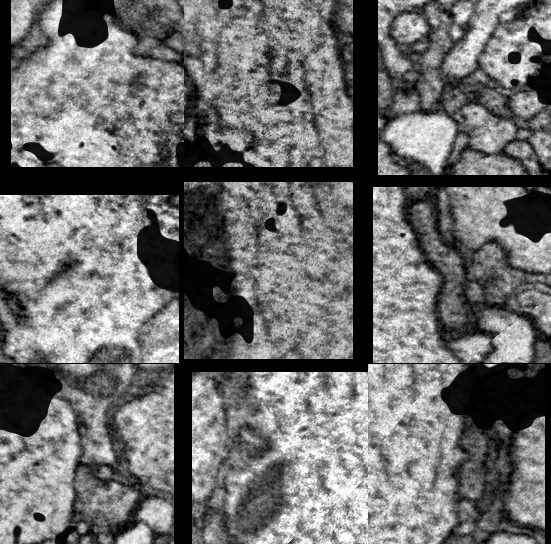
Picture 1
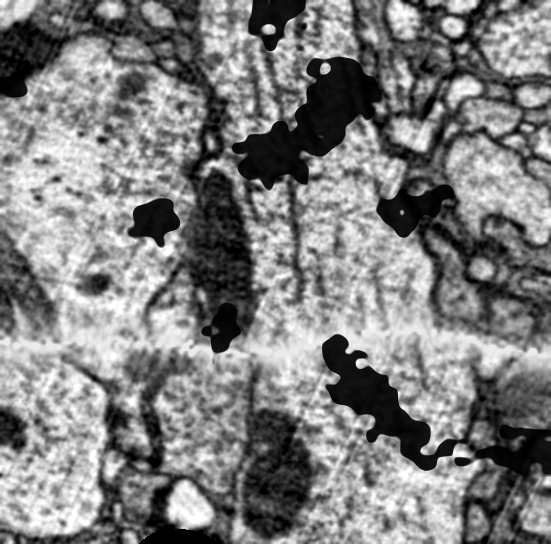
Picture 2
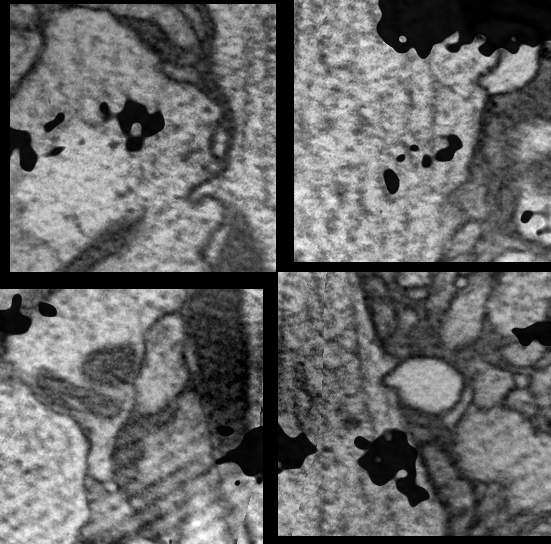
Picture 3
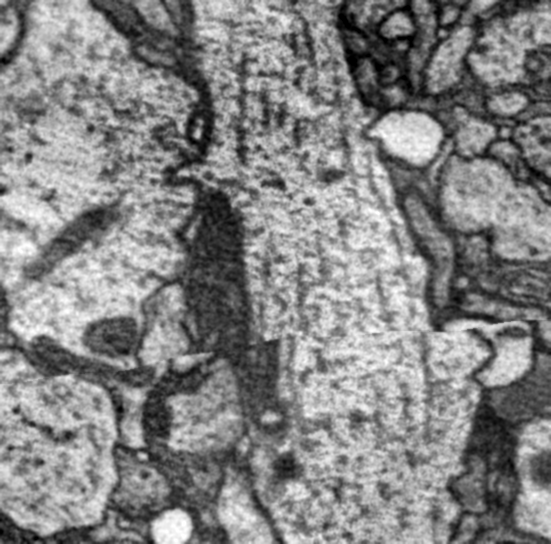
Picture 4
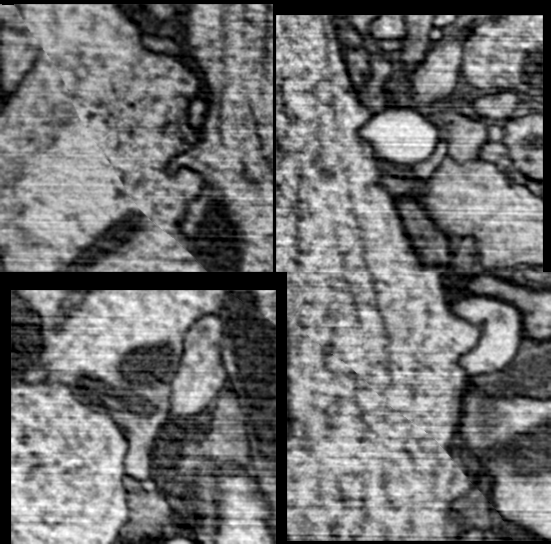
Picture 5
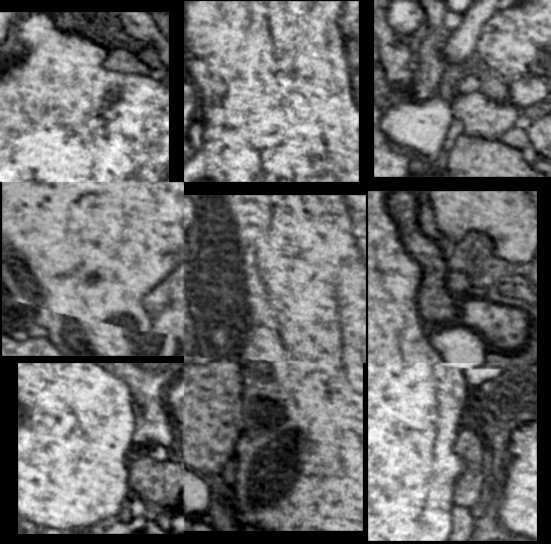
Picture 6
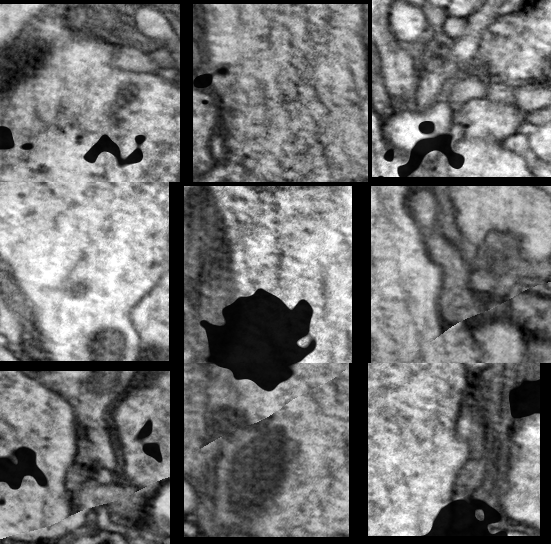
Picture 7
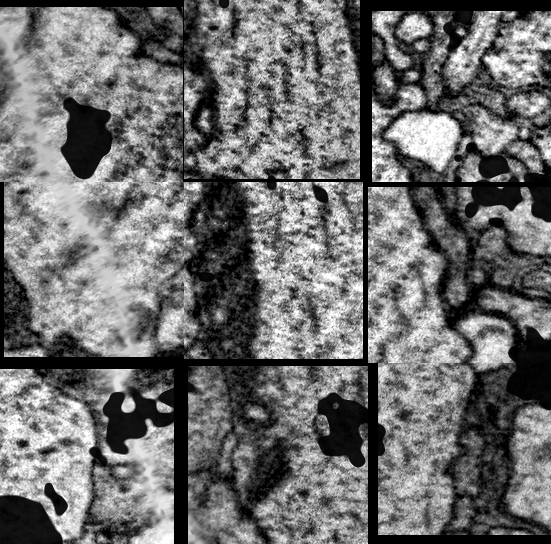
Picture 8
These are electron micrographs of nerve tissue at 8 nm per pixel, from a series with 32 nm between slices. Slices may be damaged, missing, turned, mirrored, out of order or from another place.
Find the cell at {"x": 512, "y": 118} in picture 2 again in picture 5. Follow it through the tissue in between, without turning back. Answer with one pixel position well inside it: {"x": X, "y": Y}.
{"x": 464, "y": 138}

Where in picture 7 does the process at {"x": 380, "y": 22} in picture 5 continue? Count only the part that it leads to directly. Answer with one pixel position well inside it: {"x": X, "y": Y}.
{"x": 408, "y": 23}

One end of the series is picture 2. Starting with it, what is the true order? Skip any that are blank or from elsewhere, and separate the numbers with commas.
2, 7, 6, 1, 8, 4, 3, 5

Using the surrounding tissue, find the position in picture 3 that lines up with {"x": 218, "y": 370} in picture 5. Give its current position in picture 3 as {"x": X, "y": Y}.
{"x": 180, "y": 370}

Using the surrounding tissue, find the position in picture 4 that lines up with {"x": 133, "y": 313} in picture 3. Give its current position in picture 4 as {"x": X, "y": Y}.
{"x": 133, "y": 284}

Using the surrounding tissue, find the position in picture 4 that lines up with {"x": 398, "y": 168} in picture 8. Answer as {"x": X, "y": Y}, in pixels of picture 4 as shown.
{"x": 382, "y": 167}

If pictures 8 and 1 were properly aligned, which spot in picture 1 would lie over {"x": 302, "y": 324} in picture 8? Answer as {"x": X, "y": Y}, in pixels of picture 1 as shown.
{"x": 282, "y": 342}

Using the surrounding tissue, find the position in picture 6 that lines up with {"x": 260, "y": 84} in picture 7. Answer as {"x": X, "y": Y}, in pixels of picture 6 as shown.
{"x": 240, "y": 75}

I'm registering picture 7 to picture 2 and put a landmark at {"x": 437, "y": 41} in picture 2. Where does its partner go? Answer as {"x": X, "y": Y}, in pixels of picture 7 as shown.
{"x": 441, "y": 42}

